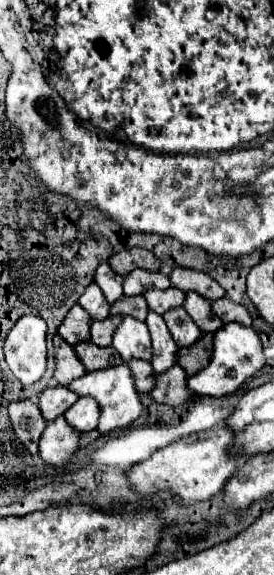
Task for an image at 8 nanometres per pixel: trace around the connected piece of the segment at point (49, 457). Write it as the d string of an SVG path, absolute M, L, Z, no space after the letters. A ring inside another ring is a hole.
M61 415L59 419L51 421L47 429L43 431L41 441L39 441L39 455L47 463L65 465L75 455L75 451L83 447L85 439L87 435L73 429Z

